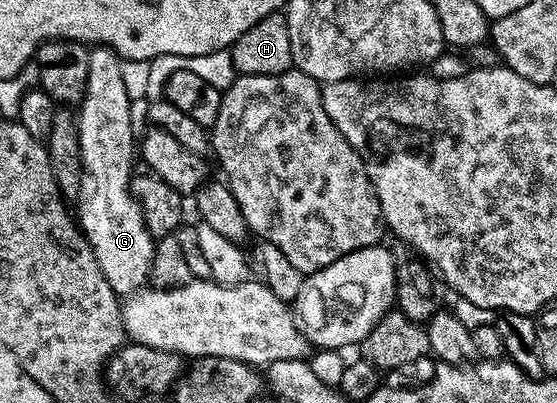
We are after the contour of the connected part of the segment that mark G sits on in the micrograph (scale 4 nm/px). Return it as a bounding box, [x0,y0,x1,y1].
[77,46,156,296]

